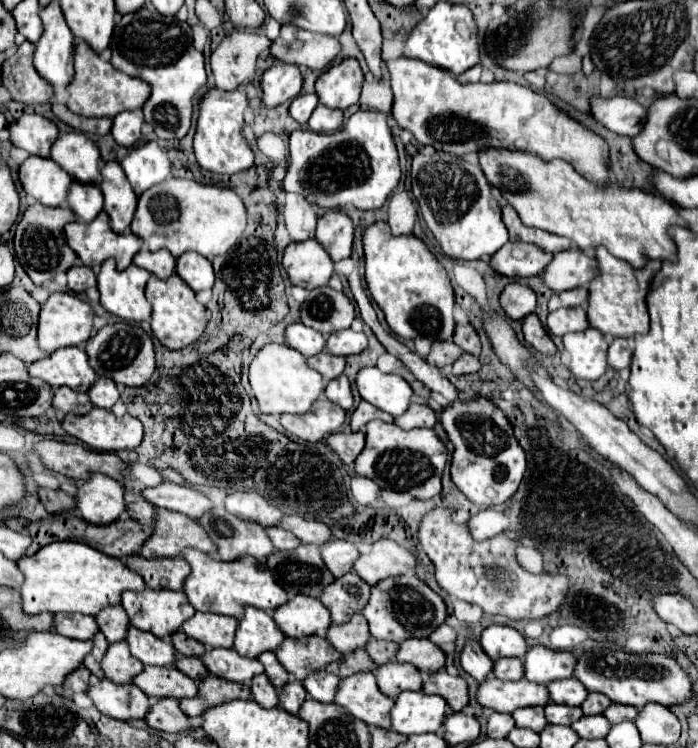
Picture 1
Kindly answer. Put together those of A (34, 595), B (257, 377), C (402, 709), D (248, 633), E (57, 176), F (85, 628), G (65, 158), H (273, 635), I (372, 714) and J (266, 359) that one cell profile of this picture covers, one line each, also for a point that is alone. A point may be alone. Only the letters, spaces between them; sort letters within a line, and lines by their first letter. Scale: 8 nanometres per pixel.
A
B J
C
D H
E
F
G
I

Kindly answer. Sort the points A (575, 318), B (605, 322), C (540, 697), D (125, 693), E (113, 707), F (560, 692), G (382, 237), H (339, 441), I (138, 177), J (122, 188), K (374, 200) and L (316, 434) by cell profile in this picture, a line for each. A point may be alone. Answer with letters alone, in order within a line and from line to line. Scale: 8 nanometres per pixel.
A
B
C
D E
F
G
H
I
J
K
L

